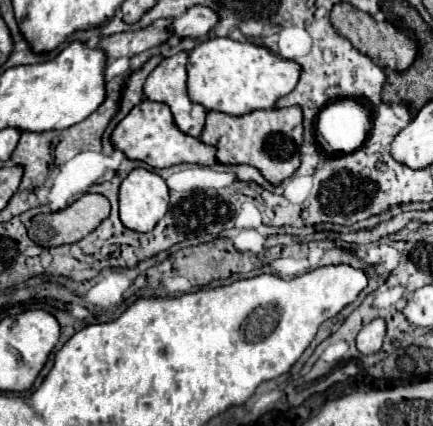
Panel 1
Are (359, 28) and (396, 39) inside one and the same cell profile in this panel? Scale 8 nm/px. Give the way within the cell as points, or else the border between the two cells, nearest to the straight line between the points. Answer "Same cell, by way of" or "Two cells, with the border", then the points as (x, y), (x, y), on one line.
Same cell, by way of (374, 44)

